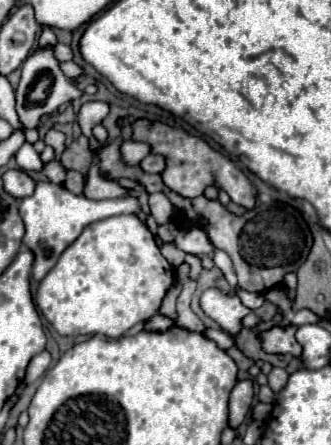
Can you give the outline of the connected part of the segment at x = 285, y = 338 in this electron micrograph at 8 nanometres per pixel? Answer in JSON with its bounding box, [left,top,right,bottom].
[257,326,303,358]

